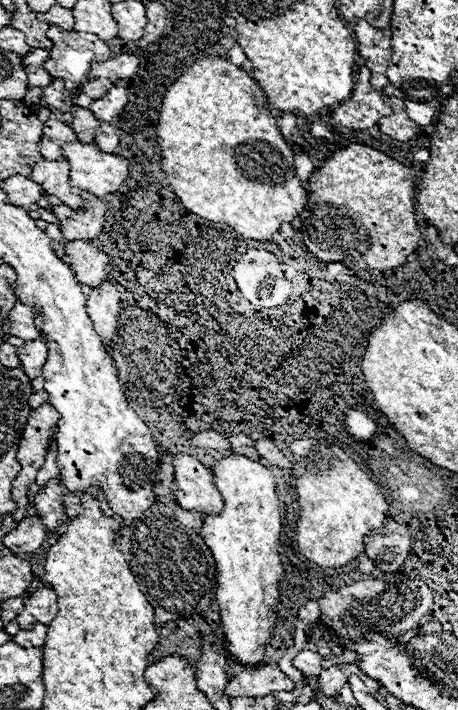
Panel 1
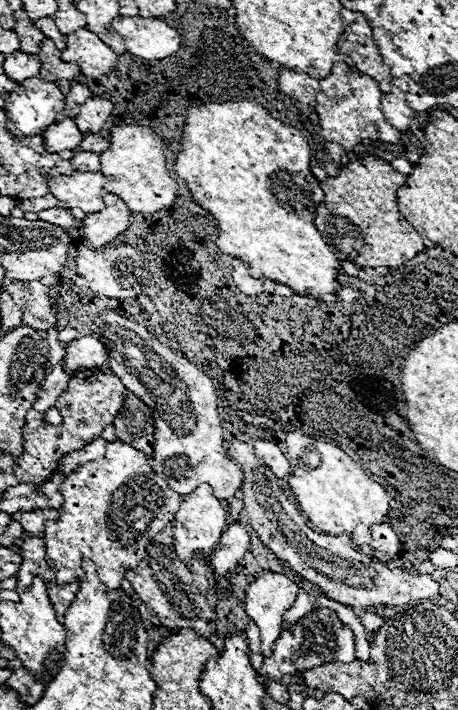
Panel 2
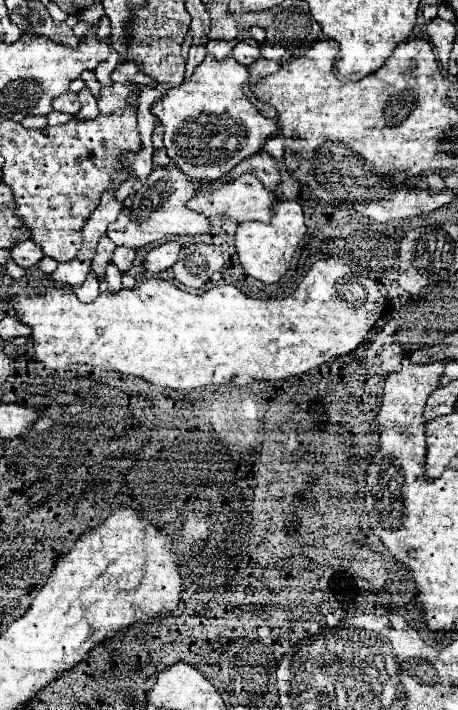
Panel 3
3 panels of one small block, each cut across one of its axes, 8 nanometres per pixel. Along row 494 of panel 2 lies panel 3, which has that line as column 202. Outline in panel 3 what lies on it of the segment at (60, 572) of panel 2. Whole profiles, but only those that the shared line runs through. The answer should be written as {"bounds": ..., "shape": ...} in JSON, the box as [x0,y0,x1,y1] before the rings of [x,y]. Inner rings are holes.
{"bounds":[152,54,278,180],"shape":[[[212,54],[206,56],[206,60],[194,70],[194,74],[184,80],[180,86],[170,88],[164,92],[164,96],[152,104],[152,114],[158,118],[158,122],[164,128],[164,146],[170,156],[170,160],[192,180],[218,180],[226,176],[238,162],[244,158],[258,154],[262,150],[262,144],[268,136],[278,128],[274,120],[264,118],[246,98],[244,86],[248,84],[250,74],[248,68],[238,64],[232,56],[226,56],[222,60],[216,60]]]}

